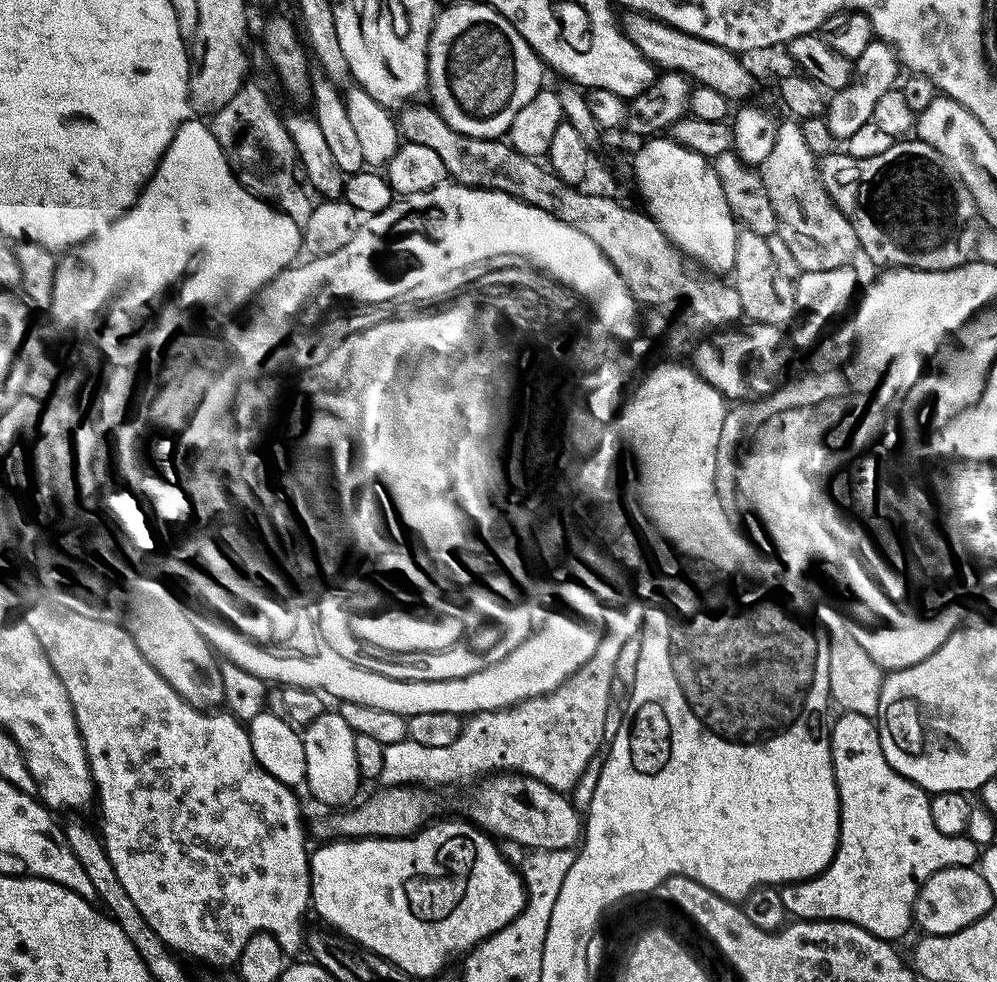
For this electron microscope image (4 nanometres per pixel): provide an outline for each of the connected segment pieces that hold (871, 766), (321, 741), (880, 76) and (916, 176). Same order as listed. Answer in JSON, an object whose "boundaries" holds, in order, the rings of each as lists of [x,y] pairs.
{"boundaries":[[[[845,711],[838,716],[826,739],[826,752],[832,765],[832,777],[836,780],[836,794],[840,798],[840,837],[836,840],[836,852],[819,875],[783,885],[779,889],[782,906],[789,917],[798,920],[845,920],[862,926],[862,930],[874,934],[879,940],[896,942],[908,927],[913,927],[917,882],[939,868],[975,865],[978,845],[967,835],[947,836],[934,826],[928,813],[929,793],[906,779],[903,771],[888,765],[872,716]]],[[[325,714],[314,718],[314,722],[303,725],[302,742],[303,779],[316,800],[330,806],[347,805],[348,799],[360,784],[360,764],[356,761],[356,740],[352,728],[340,716]]],[[[873,38],[862,54],[854,57],[850,68],[850,82],[844,88],[837,88],[831,93],[832,101],[826,104],[826,121],[829,132],[837,141],[843,142],[854,134],[863,124],[869,123],[874,112],[874,105],[882,94],[893,91],[897,87],[902,65],[896,59],[895,51],[879,38]]],[[[900,138],[870,158],[854,158],[842,150],[831,150],[819,157],[818,167],[825,190],[854,230],[859,251],[870,254],[875,264],[889,269],[917,268],[923,272],[941,272],[969,263],[970,240],[960,235],[968,219],[974,216],[972,199],[968,191],[958,186],[940,155],[928,144],[918,138]]]]}

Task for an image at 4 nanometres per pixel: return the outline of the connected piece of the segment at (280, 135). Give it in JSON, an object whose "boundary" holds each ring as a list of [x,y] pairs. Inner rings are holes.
{"boundary":[[[241,87],[215,109],[213,116],[216,117],[210,120],[212,134],[241,186],[271,202],[291,220],[303,221],[307,219],[312,204],[308,202],[309,193],[304,193],[304,188],[291,176],[294,149],[285,121],[272,113],[267,98],[258,89],[248,87]]]}

